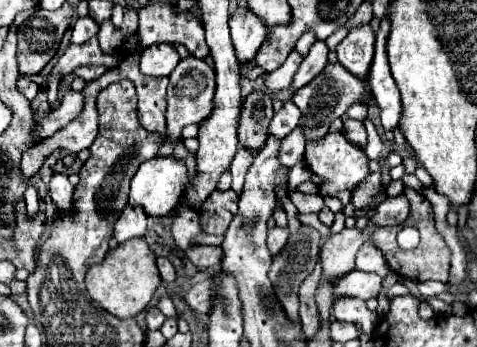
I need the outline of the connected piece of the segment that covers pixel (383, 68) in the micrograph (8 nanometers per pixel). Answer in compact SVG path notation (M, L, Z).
M388 16L382 18L380 30L376 34L376 54L370 68L370 88L374 92L376 104L380 108L380 118L384 130L396 130L400 126L400 114L402 114L402 102L400 92L396 88L396 82L390 74L388 58L386 58L386 34L388 34Z

